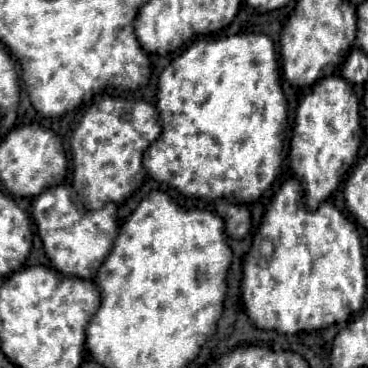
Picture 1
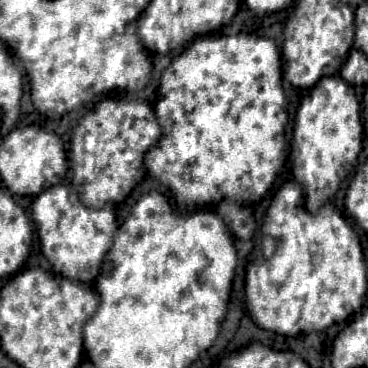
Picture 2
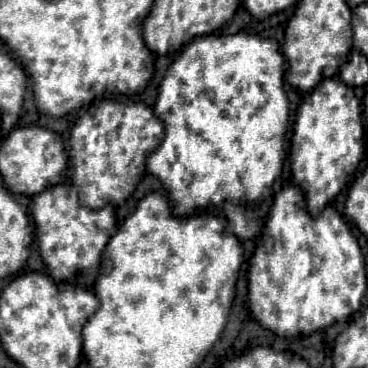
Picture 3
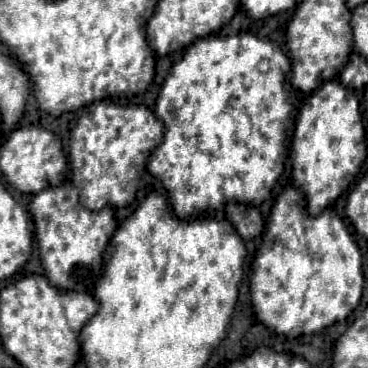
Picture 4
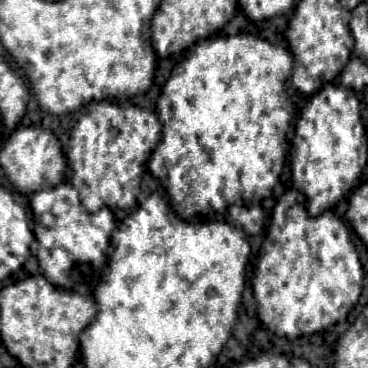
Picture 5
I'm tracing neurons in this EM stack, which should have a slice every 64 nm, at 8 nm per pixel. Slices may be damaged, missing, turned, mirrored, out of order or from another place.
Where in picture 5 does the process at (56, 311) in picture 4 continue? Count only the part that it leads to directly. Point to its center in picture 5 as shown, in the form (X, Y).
(40, 325)

